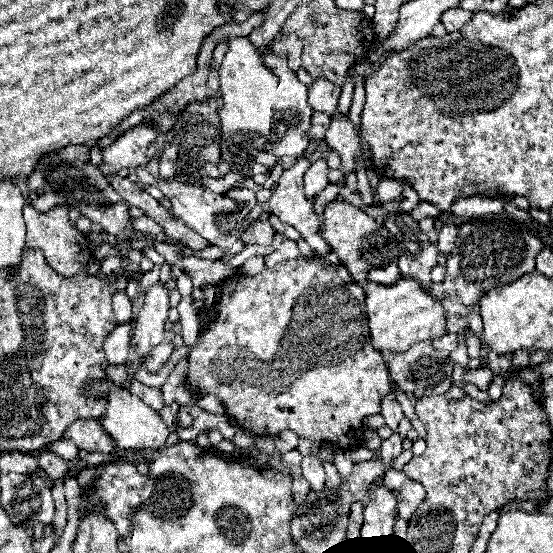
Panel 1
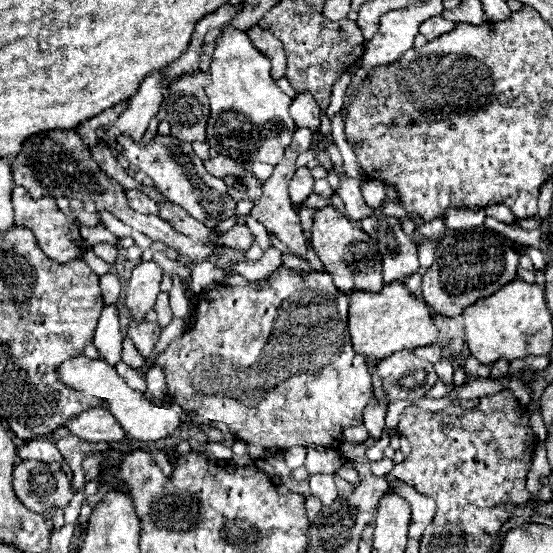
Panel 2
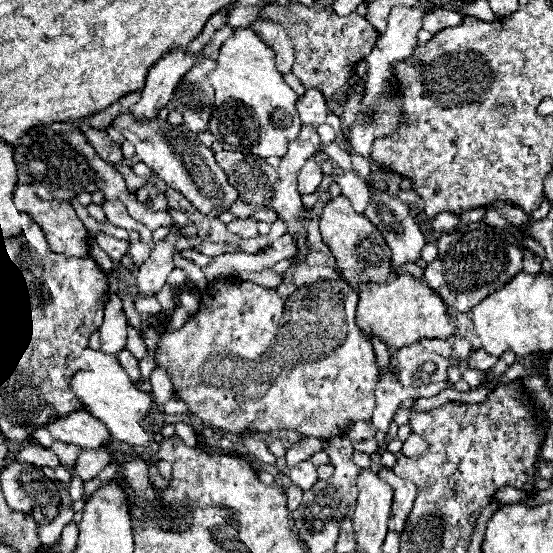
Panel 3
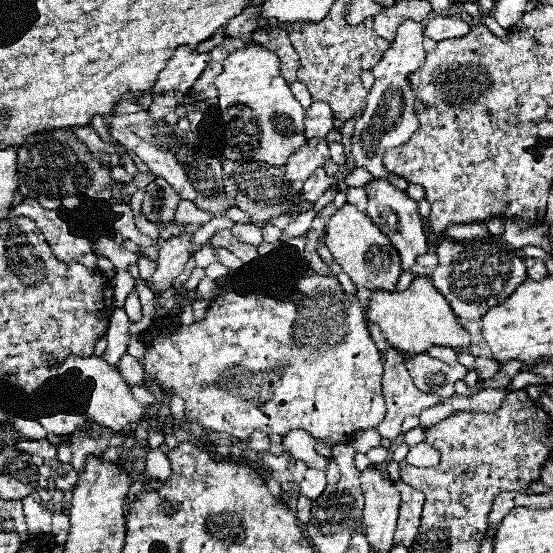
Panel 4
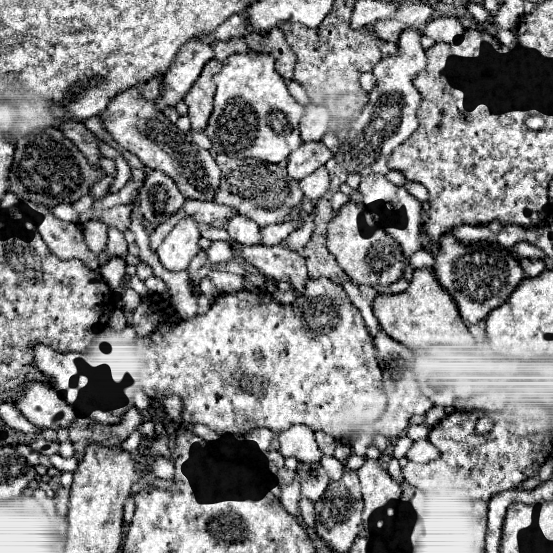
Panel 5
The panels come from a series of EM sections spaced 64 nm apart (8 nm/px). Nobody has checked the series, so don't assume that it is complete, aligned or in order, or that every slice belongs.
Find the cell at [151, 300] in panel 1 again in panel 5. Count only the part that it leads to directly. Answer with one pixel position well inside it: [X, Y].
[183, 244]

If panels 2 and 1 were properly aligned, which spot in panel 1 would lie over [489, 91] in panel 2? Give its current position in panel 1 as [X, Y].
[507, 81]

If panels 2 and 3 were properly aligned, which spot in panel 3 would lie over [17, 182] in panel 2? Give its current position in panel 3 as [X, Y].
[24, 176]

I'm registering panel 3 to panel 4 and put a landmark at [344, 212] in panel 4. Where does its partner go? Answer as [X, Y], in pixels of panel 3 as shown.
[337, 203]

